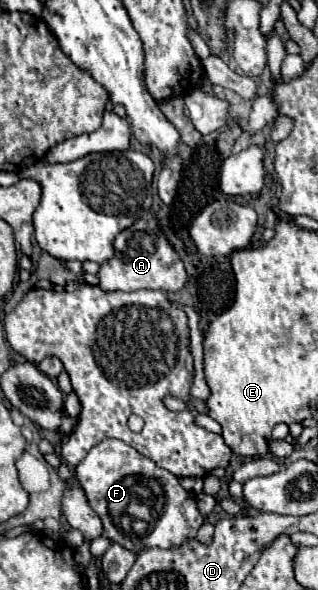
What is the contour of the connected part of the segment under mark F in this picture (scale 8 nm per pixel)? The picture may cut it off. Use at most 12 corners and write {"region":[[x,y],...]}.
{"region":[[123,441],[75,467],[103,535],[169,549],[203,525],[195,495]]}

